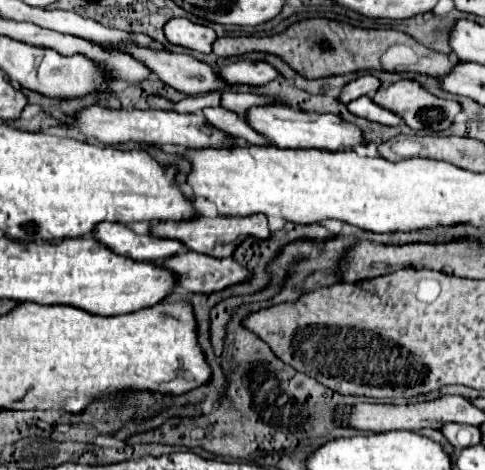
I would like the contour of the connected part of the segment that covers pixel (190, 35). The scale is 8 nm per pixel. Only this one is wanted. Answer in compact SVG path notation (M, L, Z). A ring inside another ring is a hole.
M173 18L165 24L165 36L171 44L195 50L195 52L203 52L203 54L211 54L211 46L217 40L217 34L201 24L193 24L185 18Z

